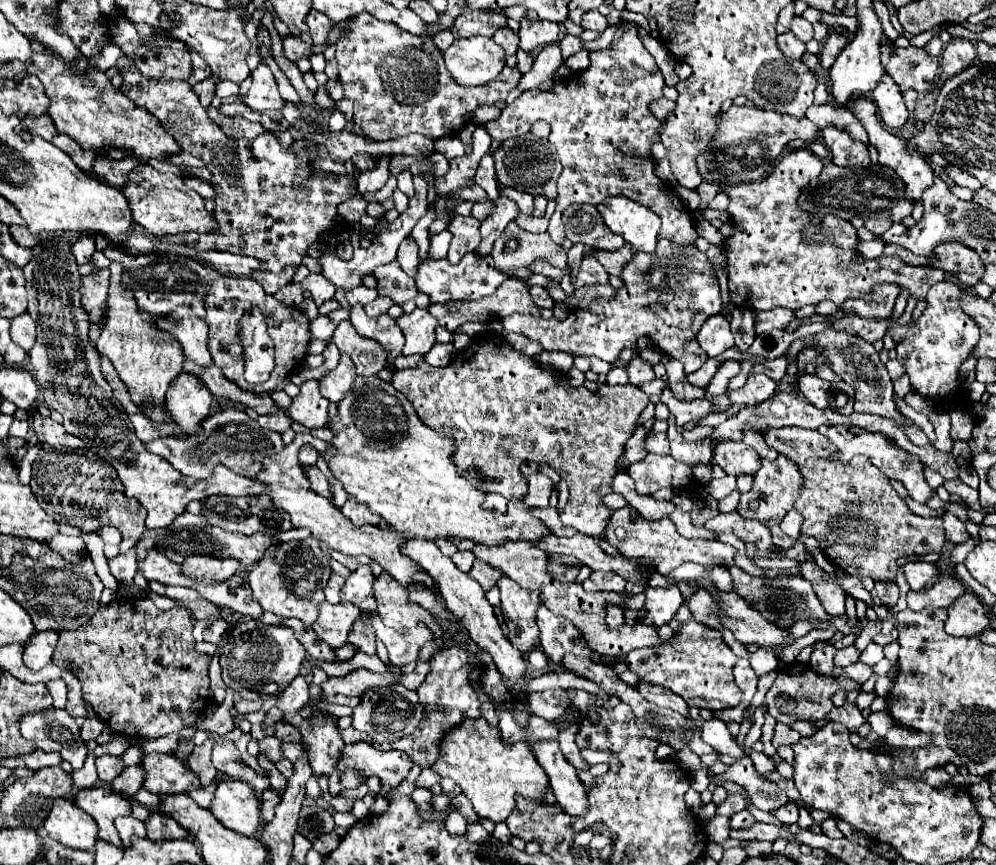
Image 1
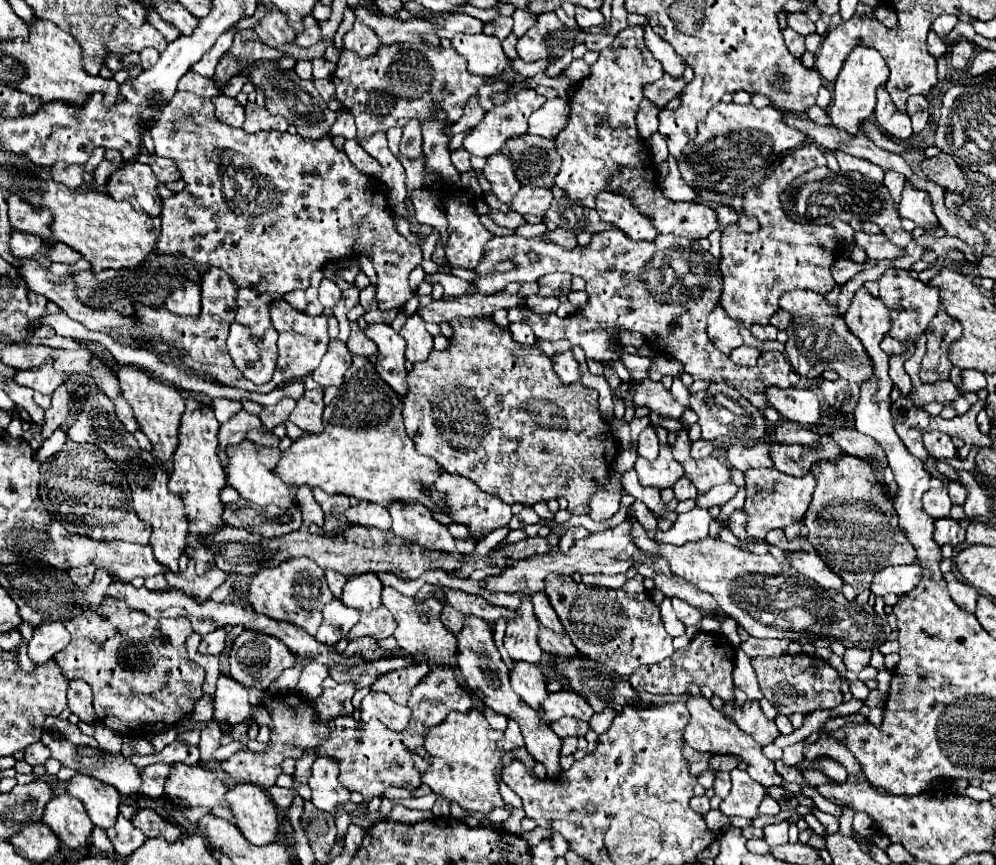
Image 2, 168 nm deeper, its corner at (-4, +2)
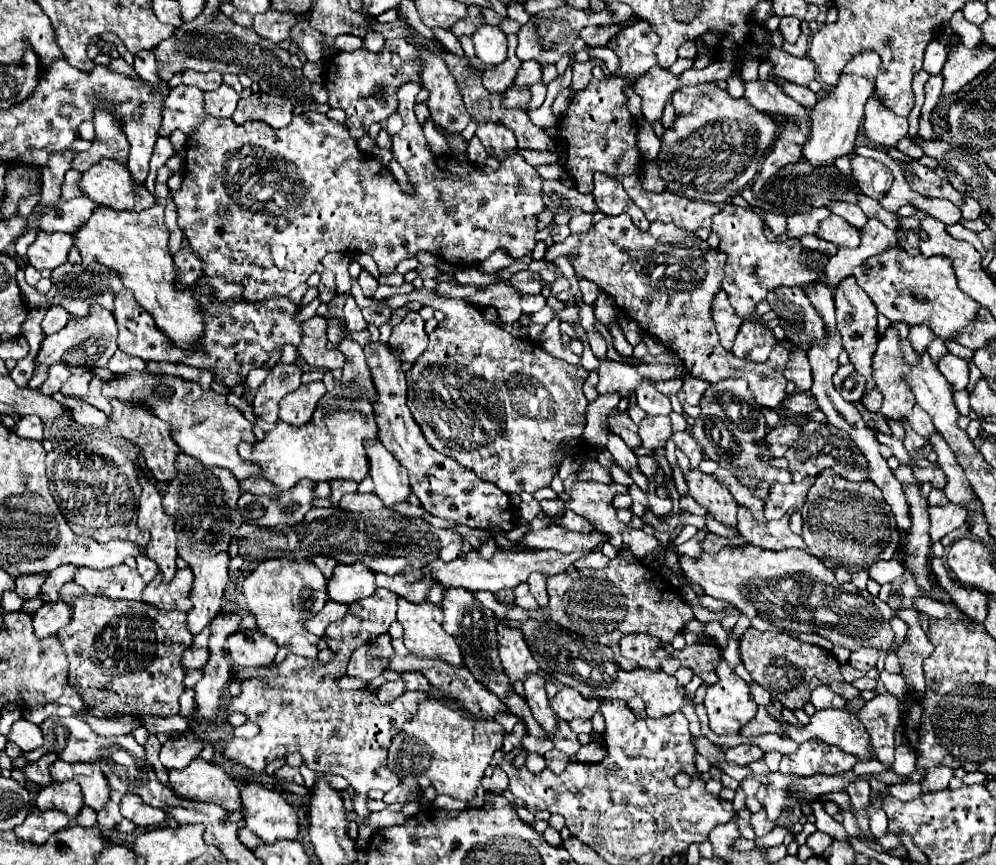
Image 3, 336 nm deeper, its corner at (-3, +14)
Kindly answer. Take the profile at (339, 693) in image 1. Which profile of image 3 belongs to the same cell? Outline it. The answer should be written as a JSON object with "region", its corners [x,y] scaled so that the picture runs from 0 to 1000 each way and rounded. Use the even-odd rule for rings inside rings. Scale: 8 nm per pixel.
{"region":[[[404,778],[402,783],[408,790],[408,797],[412,799],[430,799],[432,797],[432,790],[424,778]]]}

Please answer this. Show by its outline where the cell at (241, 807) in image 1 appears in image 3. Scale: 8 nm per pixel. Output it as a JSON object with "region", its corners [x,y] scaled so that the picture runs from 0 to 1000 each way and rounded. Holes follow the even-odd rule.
{"region":[[[247,905],[241,912],[245,949],[265,975],[299,968],[299,942],[287,924],[261,905]]]}

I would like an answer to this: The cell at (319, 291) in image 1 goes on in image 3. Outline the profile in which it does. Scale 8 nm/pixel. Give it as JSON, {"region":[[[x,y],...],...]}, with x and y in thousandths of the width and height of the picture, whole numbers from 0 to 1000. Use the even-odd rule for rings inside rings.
{"region":[[[325,313],[323,323],[319,327],[319,336],[321,336],[321,346],[323,350],[329,350],[335,341],[337,341],[337,329],[335,329],[335,316],[333,313]]]}

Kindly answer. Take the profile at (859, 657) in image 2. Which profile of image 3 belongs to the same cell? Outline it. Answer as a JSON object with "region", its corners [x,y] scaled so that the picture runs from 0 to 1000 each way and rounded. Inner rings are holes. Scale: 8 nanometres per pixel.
{"region":[[[865,748],[865,750],[861,750],[861,753],[855,753],[855,757],[853,757],[853,762],[851,762],[851,766],[857,771],[857,773],[861,773],[861,776],[873,776],[873,773],[878,773],[880,771],[880,762],[882,762],[882,755],[880,755],[880,750],[871,750],[871,748]]]}

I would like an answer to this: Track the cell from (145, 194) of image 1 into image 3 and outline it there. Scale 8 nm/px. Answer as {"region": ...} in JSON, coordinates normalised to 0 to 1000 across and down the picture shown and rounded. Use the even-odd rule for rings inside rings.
{"region":[[[100,186],[90,193],[80,209],[80,218],[98,237],[108,237],[116,244],[147,242],[155,237],[155,225],[147,214],[137,214],[127,191],[118,186]]]}

